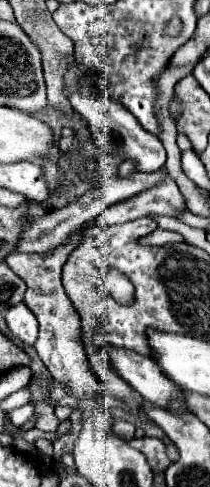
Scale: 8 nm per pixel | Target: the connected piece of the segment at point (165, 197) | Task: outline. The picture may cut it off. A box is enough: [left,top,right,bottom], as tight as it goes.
[93,178,187,226]

